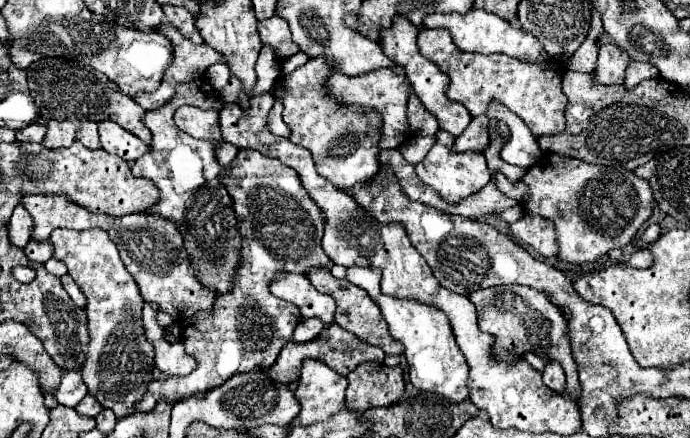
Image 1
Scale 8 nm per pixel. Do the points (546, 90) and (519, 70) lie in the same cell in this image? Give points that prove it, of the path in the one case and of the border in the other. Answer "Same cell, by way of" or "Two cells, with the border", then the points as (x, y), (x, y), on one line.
Same cell, by way of (546, 88)

